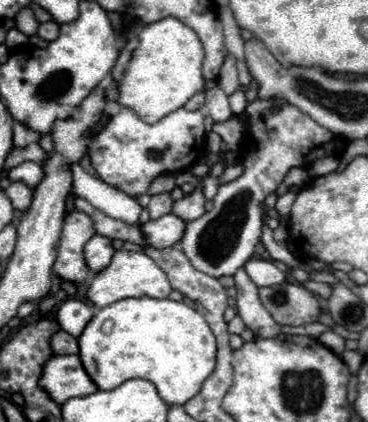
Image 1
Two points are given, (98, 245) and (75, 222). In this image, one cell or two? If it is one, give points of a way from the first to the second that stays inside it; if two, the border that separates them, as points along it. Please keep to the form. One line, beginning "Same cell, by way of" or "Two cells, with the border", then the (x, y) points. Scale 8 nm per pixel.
Two cells, with the border (91, 276), (89, 267), (85, 262), (84, 249), (85, 244), (87, 244), (87, 242), (93, 236), (95, 236), (96, 233)

